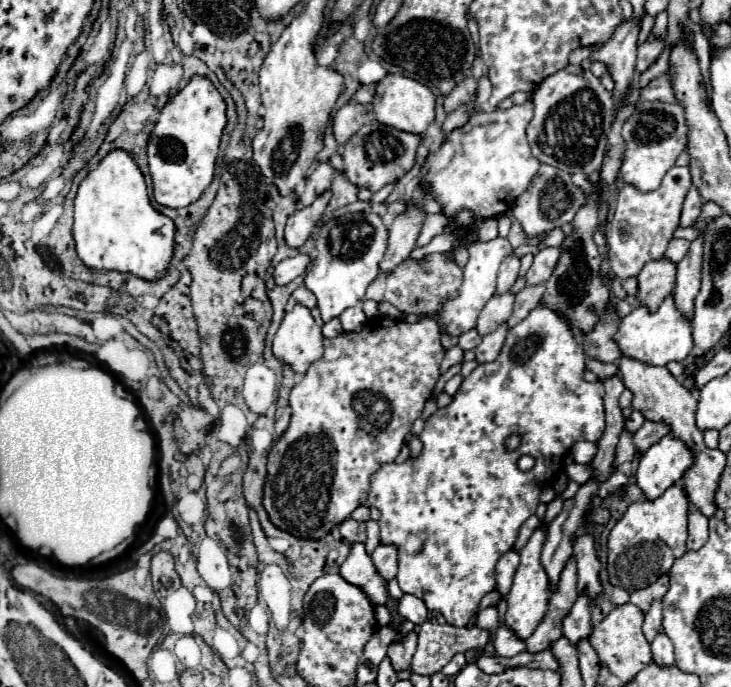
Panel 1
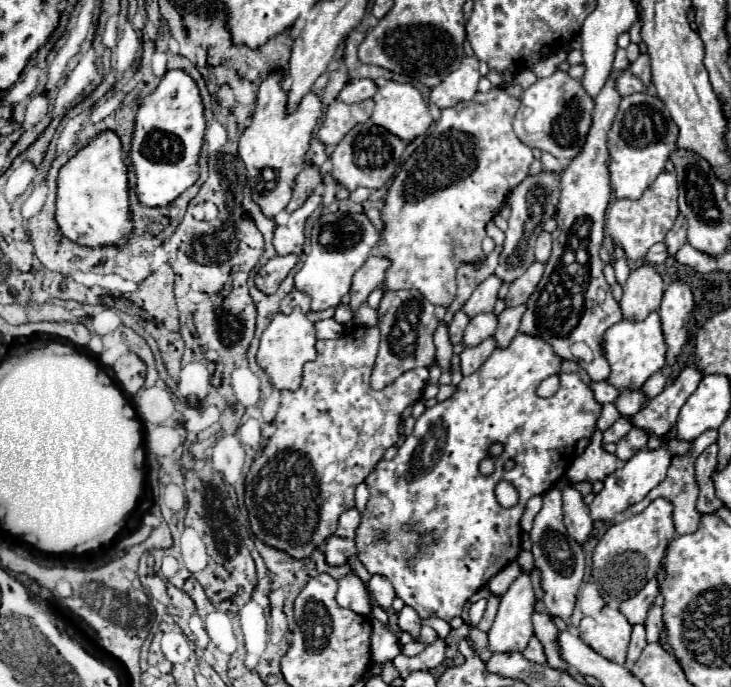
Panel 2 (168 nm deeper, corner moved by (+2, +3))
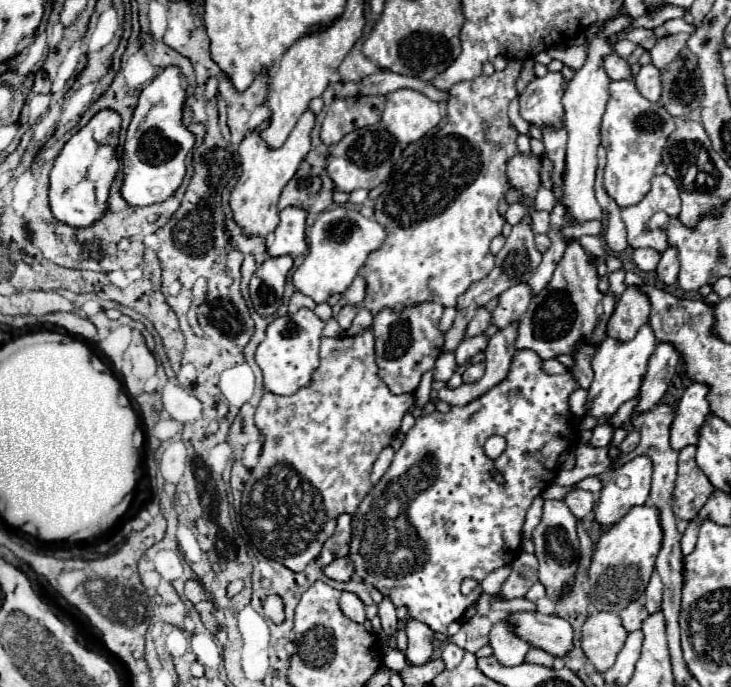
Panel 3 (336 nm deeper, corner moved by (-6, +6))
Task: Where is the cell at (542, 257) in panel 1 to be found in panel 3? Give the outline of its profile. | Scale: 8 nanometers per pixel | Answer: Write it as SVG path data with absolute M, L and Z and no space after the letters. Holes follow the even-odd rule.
M526 283L510 287L506 293L498 297L498 305L492 311L492 325L496 325L498 329L504 329L512 323L518 323L526 313L530 299L532 299L532 293Z

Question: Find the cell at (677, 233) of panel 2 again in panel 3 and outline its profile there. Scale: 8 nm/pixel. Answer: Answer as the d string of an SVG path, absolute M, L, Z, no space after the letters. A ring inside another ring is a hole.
M668 247L668 249L662 253L662 259L660 259L658 267L656 267L656 273L658 273L658 277L660 277L666 285L674 285L674 283L676 283L676 277L678 277L678 257L676 257L674 249Z

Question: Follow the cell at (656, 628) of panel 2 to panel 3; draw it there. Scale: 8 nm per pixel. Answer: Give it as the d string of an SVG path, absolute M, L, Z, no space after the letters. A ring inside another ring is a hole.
M656 571L650 577L650 583L648 583L646 591L644 591L644 597L646 597L648 613L654 613L654 609L658 609L658 605L662 605L662 581L660 581Z

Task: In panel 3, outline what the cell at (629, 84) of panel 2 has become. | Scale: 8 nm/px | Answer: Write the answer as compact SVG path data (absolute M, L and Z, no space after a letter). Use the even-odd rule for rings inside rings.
M614 51L604 55L602 65L604 65L606 73L610 75L610 79L628 79L630 77L630 67L626 65L626 59L616 55Z

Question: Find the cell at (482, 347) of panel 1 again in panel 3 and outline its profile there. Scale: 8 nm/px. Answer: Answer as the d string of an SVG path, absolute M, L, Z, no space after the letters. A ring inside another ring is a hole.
M478 363L478 365L468 365L466 371L462 373L462 379L464 379L464 383L474 383L482 375L484 375L484 363Z

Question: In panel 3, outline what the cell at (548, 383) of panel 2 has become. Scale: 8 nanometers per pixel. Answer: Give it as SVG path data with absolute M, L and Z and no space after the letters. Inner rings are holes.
M546 359L546 361L542 361L542 371L546 375L558 375L558 373L564 373L566 371L566 365L562 365L556 359Z

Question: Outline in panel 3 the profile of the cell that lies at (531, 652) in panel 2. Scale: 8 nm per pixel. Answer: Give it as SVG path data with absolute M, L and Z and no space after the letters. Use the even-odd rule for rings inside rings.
M530 649L528 651L528 655L526 655L526 659L524 659L526 663L534 663L534 665L544 665L544 667L552 667L552 661L554 661L554 657L550 655L550 653L546 653L546 651L542 651L542 649Z

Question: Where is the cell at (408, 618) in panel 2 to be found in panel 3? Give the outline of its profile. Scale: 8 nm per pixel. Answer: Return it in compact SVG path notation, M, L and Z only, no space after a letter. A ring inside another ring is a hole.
M408 621L406 633L408 633L408 649L404 653L406 661L410 665L424 665L426 661L430 661L434 633L430 633L430 629L426 629L426 625L418 621Z

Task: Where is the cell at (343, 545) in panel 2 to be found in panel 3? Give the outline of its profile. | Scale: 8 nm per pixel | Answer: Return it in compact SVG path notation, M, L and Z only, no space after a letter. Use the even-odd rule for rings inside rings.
M342 557L338 561L332 561L326 569L324 575L334 579L334 581L350 581L350 577L354 575L354 565L350 565L348 557Z

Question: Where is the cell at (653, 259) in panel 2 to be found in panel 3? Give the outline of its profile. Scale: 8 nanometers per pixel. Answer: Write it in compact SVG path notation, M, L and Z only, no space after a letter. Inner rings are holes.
M634 249L632 261L640 271L654 271L660 261L660 253L654 249Z

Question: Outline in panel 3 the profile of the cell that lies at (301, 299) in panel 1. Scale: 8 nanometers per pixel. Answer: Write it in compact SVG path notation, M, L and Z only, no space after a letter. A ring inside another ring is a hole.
M296 291L296 293L292 295L292 299L290 299L290 305L288 305L288 313L292 315L292 313L296 313L296 311L298 311L298 309L302 309L302 307L314 309L314 307L316 307L316 303L314 303L310 297L306 297L304 293Z

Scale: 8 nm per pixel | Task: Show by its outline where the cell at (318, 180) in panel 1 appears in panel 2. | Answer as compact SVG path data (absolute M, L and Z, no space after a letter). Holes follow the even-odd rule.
M308 164L308 166L300 172L300 176L298 176L298 180L296 180L296 186L294 186L294 192L292 192L292 200L290 200L290 204L286 206L286 210L292 212L292 210L300 208L300 206L308 200L308 196L318 190L318 186L322 186L322 174L320 174L320 170L318 170L316 166Z

